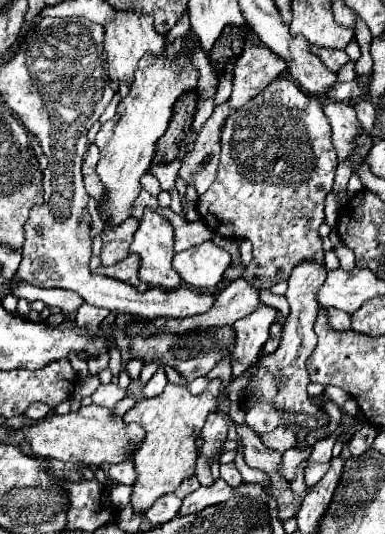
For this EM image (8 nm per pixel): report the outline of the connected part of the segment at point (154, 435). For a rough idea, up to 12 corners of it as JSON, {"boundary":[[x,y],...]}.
{"boundary":[[220,380],[194,396],[170,384],[126,422],[148,434],[130,496],[146,512],[196,476],[196,438]]}

